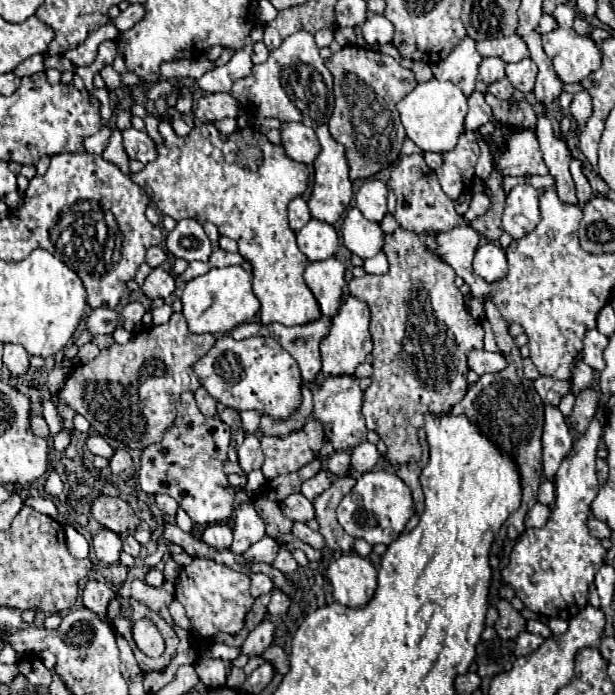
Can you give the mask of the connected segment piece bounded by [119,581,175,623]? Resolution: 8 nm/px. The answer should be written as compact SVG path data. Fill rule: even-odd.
M125 581L123 587L119 589L119 595L133 597L141 603L145 603L149 609L157 611L167 623L173 623L169 615L169 603L173 601L175 587L171 581L165 581L161 587L151 587L145 581Z

